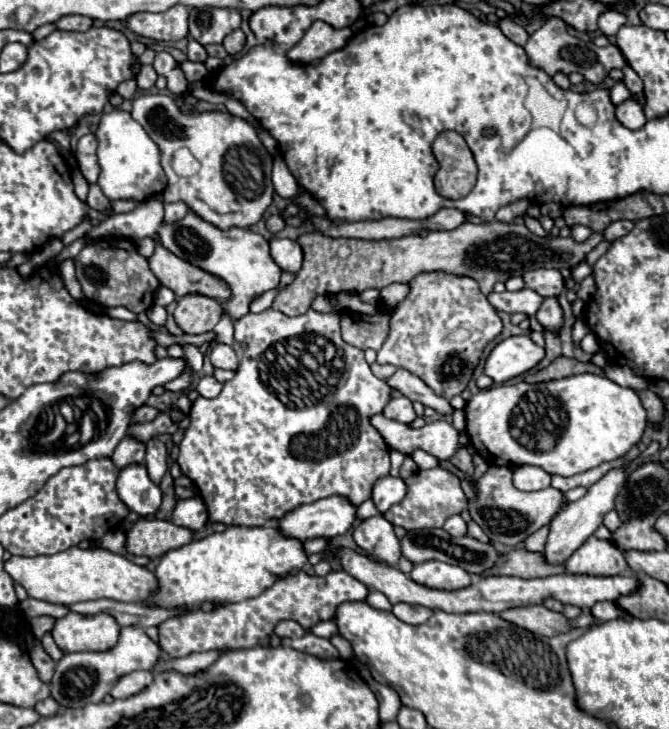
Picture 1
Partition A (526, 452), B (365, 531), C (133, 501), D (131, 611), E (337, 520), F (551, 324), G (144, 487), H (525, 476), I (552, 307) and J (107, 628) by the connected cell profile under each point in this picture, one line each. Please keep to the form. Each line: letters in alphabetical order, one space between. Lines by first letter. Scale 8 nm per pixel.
A
B
C G
D
E
F I
H
J

